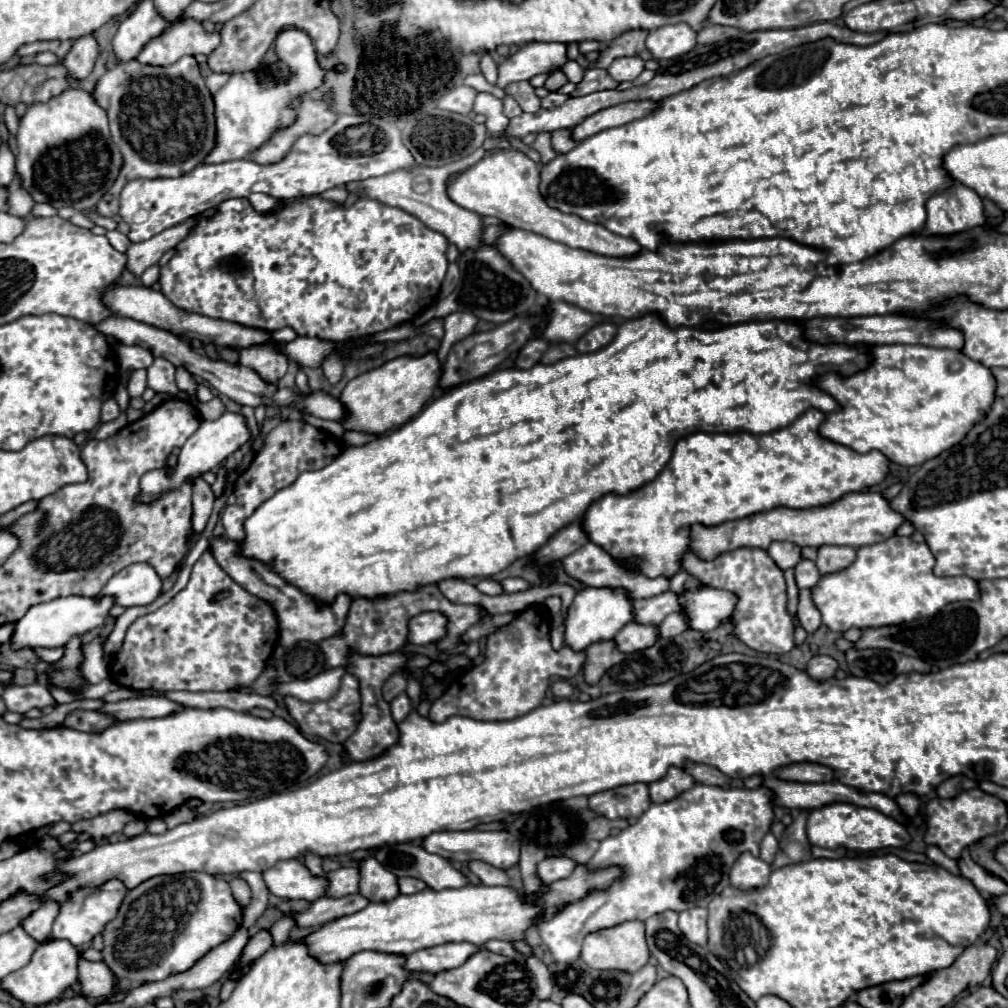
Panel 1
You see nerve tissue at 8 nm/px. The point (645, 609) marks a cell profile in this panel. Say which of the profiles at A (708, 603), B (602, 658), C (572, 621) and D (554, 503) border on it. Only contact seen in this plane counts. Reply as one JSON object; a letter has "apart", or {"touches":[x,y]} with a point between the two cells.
{"A":{"touches":[678,602]},"B":"apart","C":{"touches":[632,610]},"D":"apart"}

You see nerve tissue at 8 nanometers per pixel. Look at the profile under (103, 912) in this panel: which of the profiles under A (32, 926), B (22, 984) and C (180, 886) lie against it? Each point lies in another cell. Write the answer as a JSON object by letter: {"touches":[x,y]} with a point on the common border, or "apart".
{"A":{"touches":[53,921]},"B":{"touches":[68,941]},"C":{"touches":[117,912]}}

